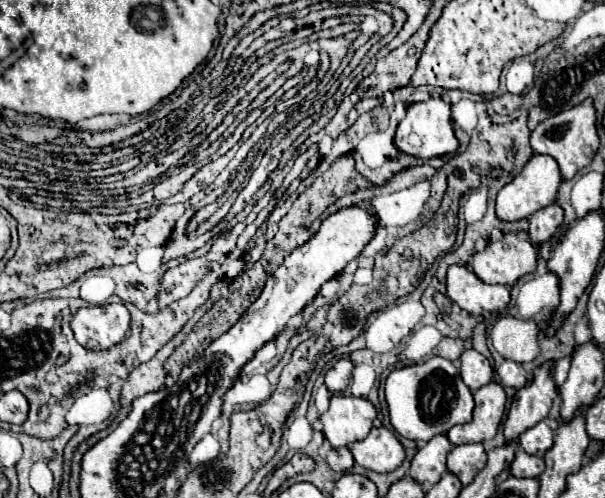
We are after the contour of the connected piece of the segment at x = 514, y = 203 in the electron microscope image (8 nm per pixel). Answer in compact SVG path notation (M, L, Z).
M532 155L532 159L524 165L520 175L504 185L496 197L496 217L502 221L520 221L528 219L534 211L548 207L556 201L558 187L562 183L558 163L548 155Z

